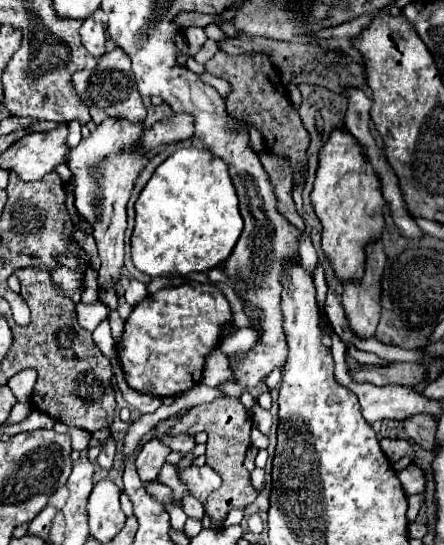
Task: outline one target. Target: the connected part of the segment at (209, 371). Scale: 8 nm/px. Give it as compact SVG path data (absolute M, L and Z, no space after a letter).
M219 345L209 353L205 367L203 367L203 383L209 387L217 387L221 381L225 379L233 379L231 375L231 367L227 361L227 355L221 353Z

